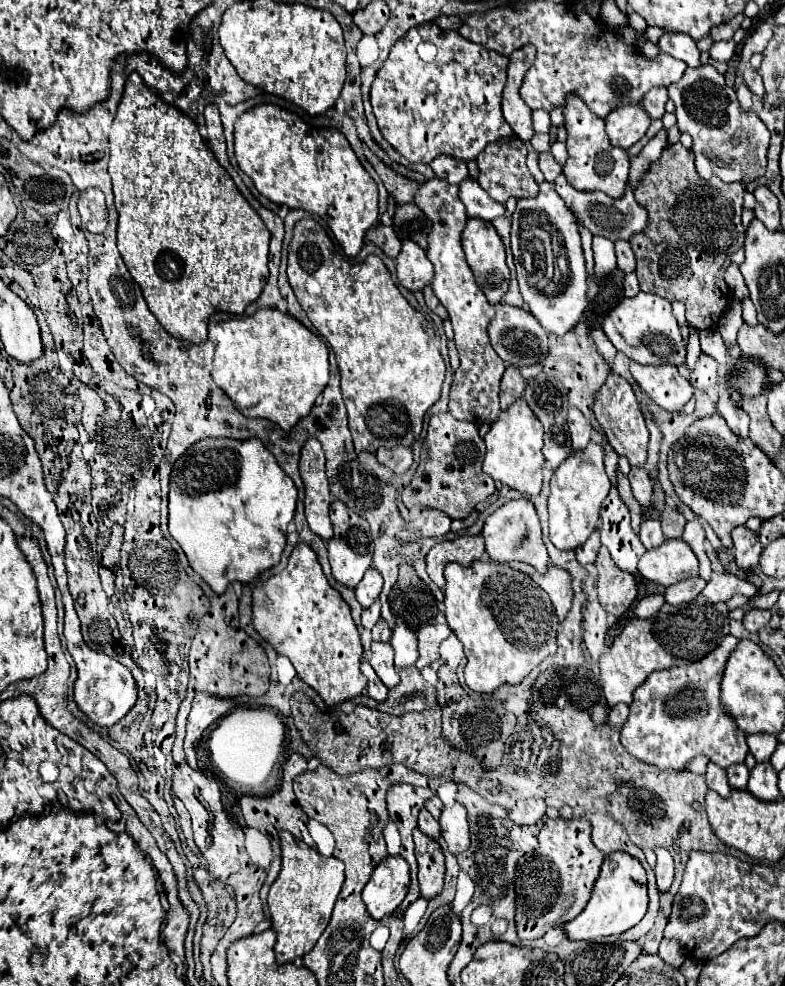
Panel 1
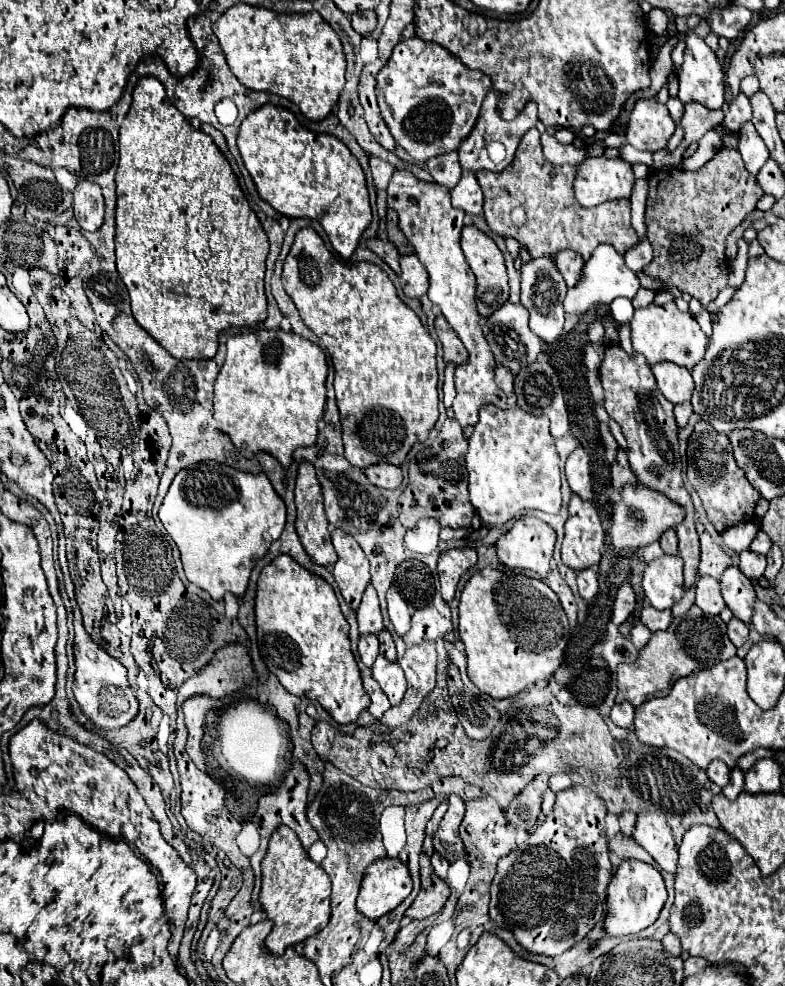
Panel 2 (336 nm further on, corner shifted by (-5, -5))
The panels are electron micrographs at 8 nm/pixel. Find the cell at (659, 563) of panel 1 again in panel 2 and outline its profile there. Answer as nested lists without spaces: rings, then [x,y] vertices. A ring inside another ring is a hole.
[[[661,556],[645,566],[643,590],[647,600],[657,608],[665,610],[683,598],[683,560],[679,556]]]

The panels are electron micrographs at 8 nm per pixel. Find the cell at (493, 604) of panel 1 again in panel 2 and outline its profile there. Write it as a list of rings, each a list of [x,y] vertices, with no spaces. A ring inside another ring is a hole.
[[[485,568],[475,572],[461,592],[459,638],[465,644],[469,680],[493,698],[511,698],[559,668],[569,622],[559,600],[541,580]]]

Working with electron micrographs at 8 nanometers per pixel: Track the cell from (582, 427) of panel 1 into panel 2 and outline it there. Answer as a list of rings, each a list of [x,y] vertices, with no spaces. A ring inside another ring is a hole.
[[[577,446],[567,462],[565,462],[565,476],[575,494],[579,494],[583,500],[591,500],[591,472],[589,472],[589,456],[583,450],[583,446]]]

